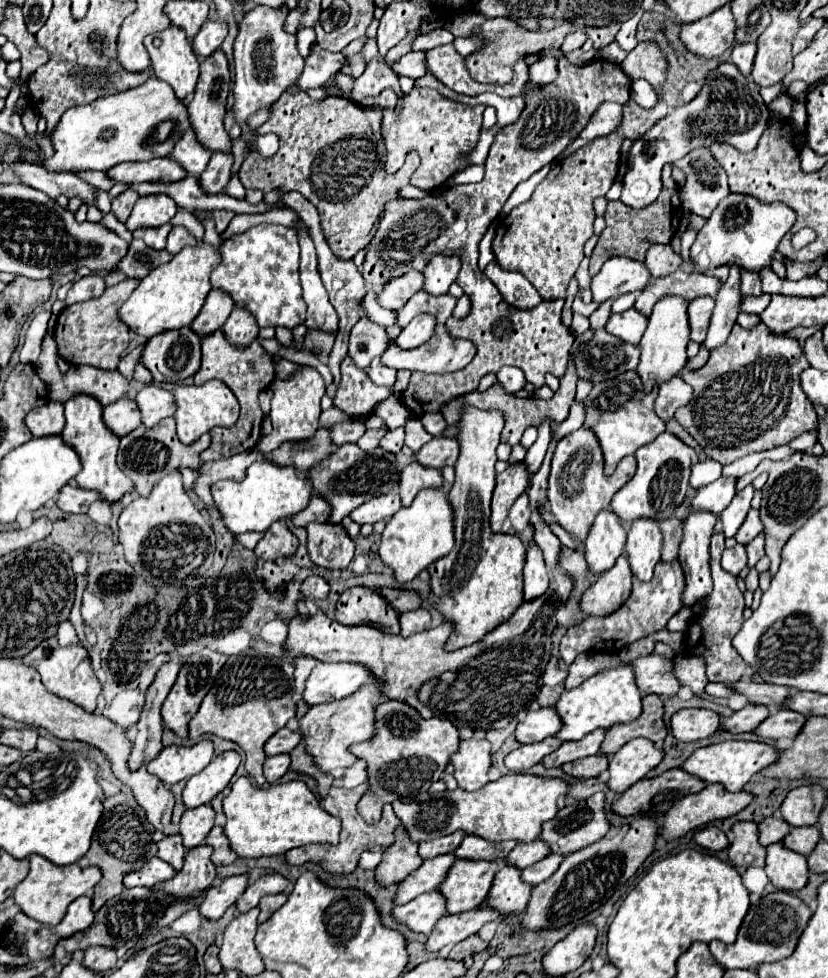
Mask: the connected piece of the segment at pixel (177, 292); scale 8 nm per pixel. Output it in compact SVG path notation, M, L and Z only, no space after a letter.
M198 240L196 246L180 250L168 264L160 264L140 282L140 286L120 308L120 318L124 320L124 324L128 324L128 328L146 338L156 336L164 330L190 326L202 310L206 294L212 290L210 274L216 268L216 264L220 264L220 260L222 256L218 248L204 240Z

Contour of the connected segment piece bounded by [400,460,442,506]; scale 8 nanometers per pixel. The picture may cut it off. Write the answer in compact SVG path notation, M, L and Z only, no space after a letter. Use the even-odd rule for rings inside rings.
M412 460L400 476L400 498L402 506L410 506L414 496L422 488L440 486L442 484L442 472L438 468L426 468L418 460Z

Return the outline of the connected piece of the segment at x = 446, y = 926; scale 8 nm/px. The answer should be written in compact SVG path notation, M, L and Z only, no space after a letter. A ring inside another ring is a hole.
M486 906L460 912L460 914L448 914L444 916L444 920L440 920L440 924L436 924L432 934L428 936L426 950L440 952L444 946L458 944L460 940L476 934L484 924L492 920L500 920L500 918L504 918L504 914Z

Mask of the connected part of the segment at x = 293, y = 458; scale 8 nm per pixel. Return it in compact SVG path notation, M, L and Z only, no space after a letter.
M320 428L310 440L302 442L284 442L274 452L268 452L268 460L276 460L276 464L294 464L298 472L306 474L312 466L320 464L324 458L334 452L334 442L330 438L330 430Z

